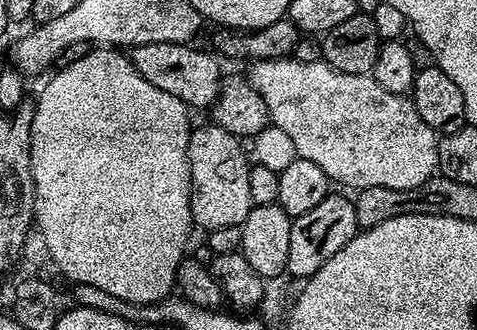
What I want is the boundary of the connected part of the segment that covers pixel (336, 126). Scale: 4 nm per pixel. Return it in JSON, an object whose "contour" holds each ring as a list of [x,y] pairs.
{"contour":[[[293,58],[256,60],[249,67],[249,82],[258,91],[260,96],[264,98],[264,106],[270,114],[270,123],[280,126],[280,130],[285,130],[292,138],[292,143],[296,145],[299,157],[308,162],[316,162],[316,166],[320,166],[320,170],[324,170],[324,174],[328,174],[328,178],[335,185],[347,184],[348,187],[354,188],[353,190],[361,190],[368,186],[388,186],[392,190],[408,190],[409,188],[420,186],[425,180],[430,179],[431,176],[439,171],[439,133],[434,132],[432,126],[428,126],[428,122],[424,122],[424,118],[420,118],[420,114],[416,114],[416,106],[409,95],[401,96],[400,94],[392,94],[388,90],[384,90],[384,86],[380,86],[380,82],[376,82],[373,75],[344,74],[343,72],[337,72],[331,64],[327,64],[322,60],[300,62]]]}

